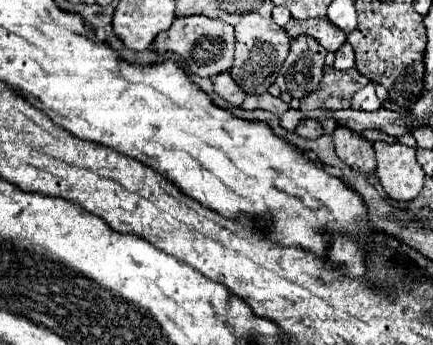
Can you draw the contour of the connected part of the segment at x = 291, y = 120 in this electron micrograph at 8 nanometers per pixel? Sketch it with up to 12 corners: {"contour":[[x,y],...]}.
{"contour":[[289,108],[280,125],[293,131],[302,120],[300,109]]}

